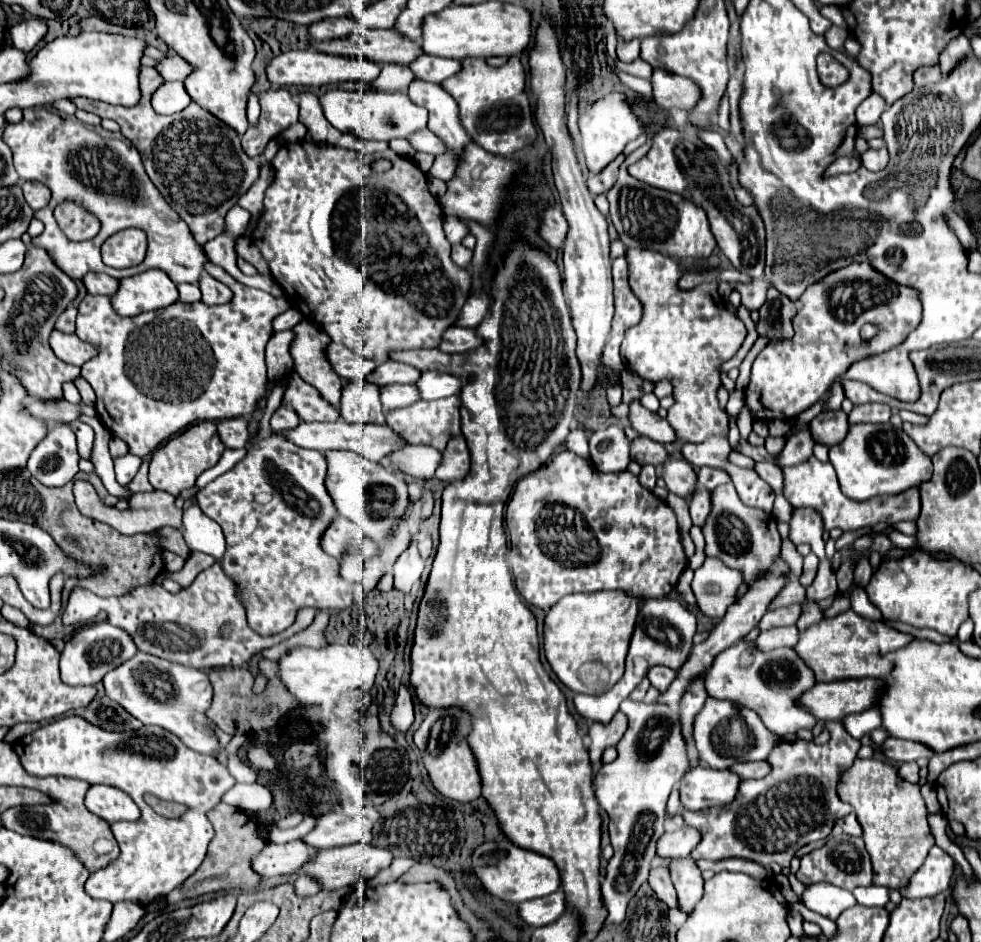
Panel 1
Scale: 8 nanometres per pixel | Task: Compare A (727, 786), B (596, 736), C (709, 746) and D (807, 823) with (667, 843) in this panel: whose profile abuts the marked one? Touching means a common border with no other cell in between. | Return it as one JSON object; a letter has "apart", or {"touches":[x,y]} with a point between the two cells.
{"A":"apart","B":"apart","C":"apart","D":{"touches":[698,839]}}

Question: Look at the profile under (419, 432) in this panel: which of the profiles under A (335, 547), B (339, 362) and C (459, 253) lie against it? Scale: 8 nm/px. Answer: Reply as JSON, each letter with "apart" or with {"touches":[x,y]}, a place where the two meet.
{"A":"apart","B":"apart","C":"apart"}

